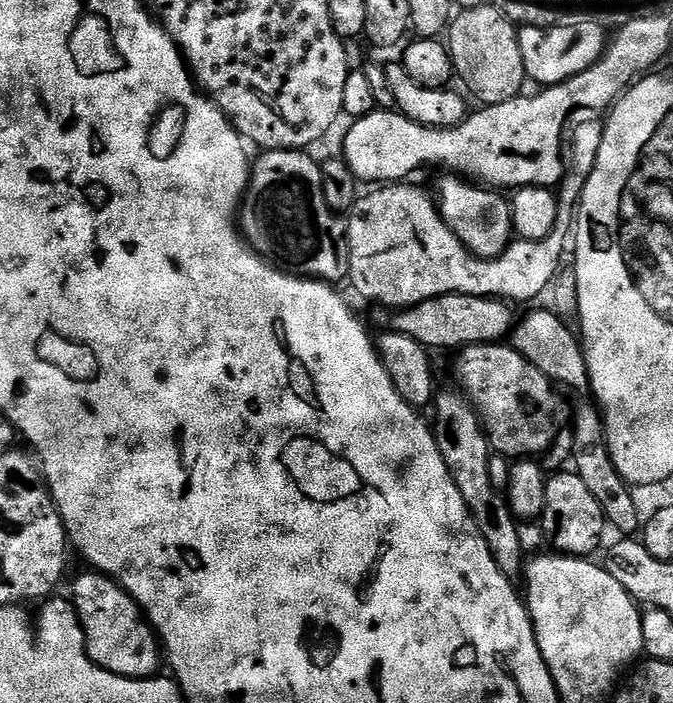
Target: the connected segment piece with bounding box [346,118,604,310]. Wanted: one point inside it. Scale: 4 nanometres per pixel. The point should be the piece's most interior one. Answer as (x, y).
(401, 251)

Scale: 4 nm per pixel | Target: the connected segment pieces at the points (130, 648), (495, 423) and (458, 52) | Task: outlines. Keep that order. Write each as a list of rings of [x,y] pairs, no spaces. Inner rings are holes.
[[[95,570],[84,571],[88,572],[82,573],[73,582],[70,596],[75,603],[80,625],[84,627],[84,646],[88,657],[110,674],[131,680],[155,677],[159,673],[156,671],[162,668],[162,645],[136,599],[111,576]]]
[[[497,342],[494,344],[471,344],[465,348],[459,349],[455,353],[456,356],[456,380],[455,383],[459,385],[465,396],[476,405],[480,413],[480,423],[484,425],[484,432],[488,436],[488,447],[492,449],[497,456],[507,456],[509,458],[536,458],[547,453],[548,449],[552,447],[554,438],[558,431],[556,425],[556,411],[560,408],[560,400],[556,397],[558,391],[557,385],[546,374],[542,374],[542,370],[538,370],[538,366],[534,366],[526,358],[522,358],[522,354],[518,354],[516,349],[504,342]]]
[[[485,2],[476,9],[457,11],[452,17],[446,33],[448,53],[452,56],[452,66],[457,77],[464,79],[464,84],[477,96],[481,105],[501,104],[519,96],[524,78],[524,63],[522,62],[522,46],[518,46],[520,37],[517,25],[508,20],[492,2]]]

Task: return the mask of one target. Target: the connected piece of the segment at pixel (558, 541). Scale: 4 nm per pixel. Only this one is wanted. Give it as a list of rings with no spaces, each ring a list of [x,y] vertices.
[[[556,470],[548,476],[543,524],[544,536],[556,547],[553,549],[557,553],[581,558],[593,555],[591,552],[599,546],[600,539],[604,536],[604,528],[606,529],[602,506],[575,470]]]

